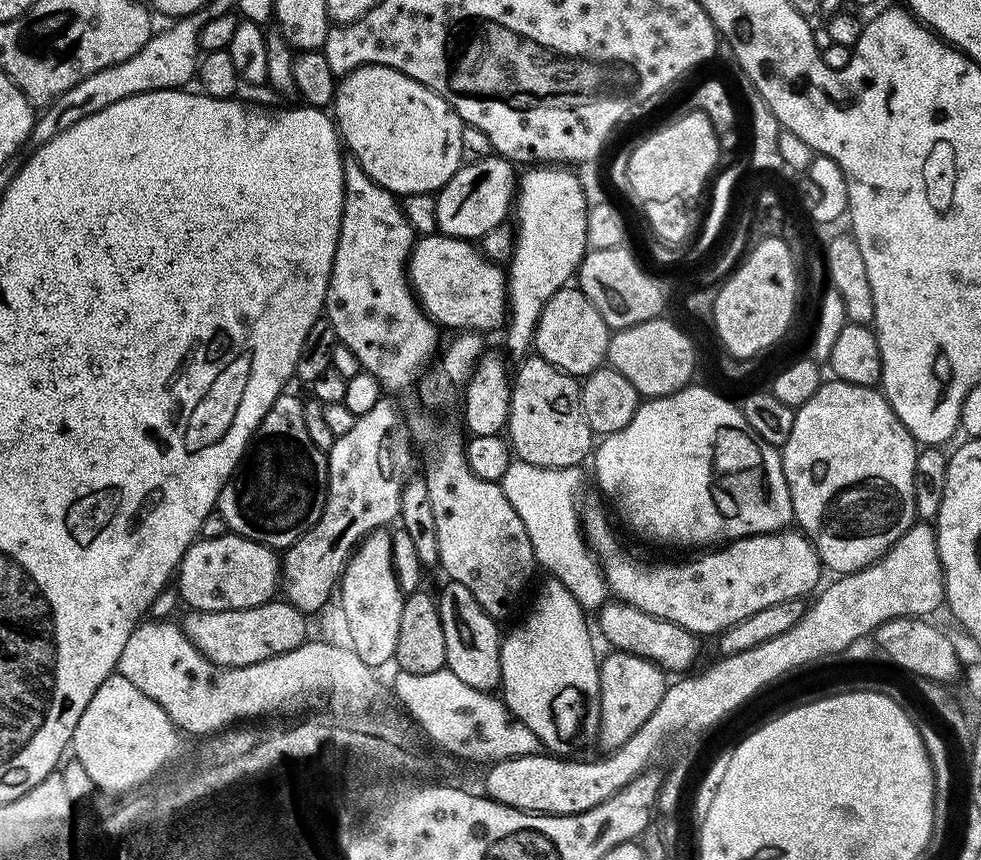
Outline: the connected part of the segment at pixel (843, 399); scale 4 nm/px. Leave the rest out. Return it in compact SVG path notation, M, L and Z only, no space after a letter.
M835 378L829 379L829 381L829 384L828 381L821 383L820 388L814 394L814 398L810 398L810 402L806 402L800 408L795 409L794 430L790 430L790 438L786 438L786 442L782 446L780 461L786 474L786 482L792 499L792 514L799 531L811 540L812 545L816 548L816 553L820 555L820 563L825 569L833 568L836 574L843 574L856 572L860 568L865 568L867 564L873 564L879 556L883 556L888 551L890 545L898 542L898 538L902 538L902 534L906 534L906 530L910 530L912 524L917 523L914 494L916 493L916 453L918 445L914 437L906 430L906 426L902 426L898 414L894 414L894 410L883 391L877 390L875 387L867 388L861 384L851 384Z

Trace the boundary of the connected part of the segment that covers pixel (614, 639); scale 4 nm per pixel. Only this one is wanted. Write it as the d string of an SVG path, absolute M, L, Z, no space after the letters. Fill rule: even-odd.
M615 598L600 605L594 616L594 624L600 627L600 632L612 643L611 647L617 652L638 654L647 660L653 660L668 674L684 674L696 660L700 652L701 641L696 633L687 632L669 620L654 618L634 606ZM596 616L596 620L595 620ZM700 643L700 644L699 644ZM676 672L676 673L672 673Z

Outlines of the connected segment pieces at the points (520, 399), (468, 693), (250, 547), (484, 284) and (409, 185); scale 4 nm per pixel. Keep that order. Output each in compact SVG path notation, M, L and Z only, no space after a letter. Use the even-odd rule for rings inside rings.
M529 354L517 364L520 365L514 368L514 375L510 380L512 397L506 427L506 439L515 459L543 468L580 468L583 460L587 461L594 451L594 433L586 422L580 401L581 381L569 372L563 372L558 366L546 362L546 358L538 354Z
M447 670L434 674L397 671L395 675L392 688L397 698L442 751L483 766L526 755L525 749L520 748L520 732L526 738L531 737L530 726L513 716L499 695L474 690L474 686L466 686L462 678L454 678L454 674Z
M225 534L222 538L193 540L192 545L180 560L176 570L174 586L181 601L189 605L189 609L198 612L217 612L218 610L246 610L257 608L268 603L277 595L282 584L282 560L267 544L259 544L245 536Z
M439 234L419 237L412 245L412 255L408 257L408 279L412 282L412 290L421 308L432 319L432 323L441 329L489 334L505 323L508 315L508 277L505 269L489 260L471 240Z
M377 64L362 66L358 70L354 70L350 73L349 76L343 77L336 85L334 109L335 108L334 119L340 134L340 139L346 145L347 151L360 163L360 169L362 169L369 178L374 182L378 182L378 186L390 190L392 195L397 198L403 198L410 194L426 194L427 192L435 194L439 192L441 188L446 186L446 182L450 182L450 178L453 174L465 163L464 151L462 150L462 130L464 129L465 123L461 120L459 114L457 114L441 96L434 94L434 90L422 86L422 82L418 82L414 78L410 78L406 74L394 70L390 66L378 66Z

